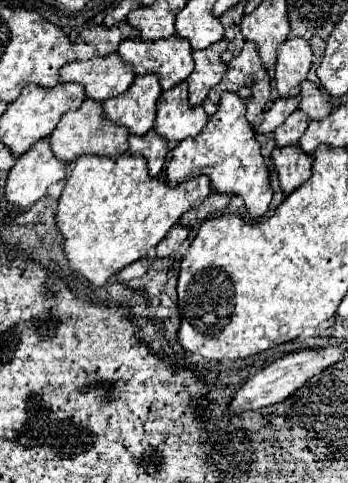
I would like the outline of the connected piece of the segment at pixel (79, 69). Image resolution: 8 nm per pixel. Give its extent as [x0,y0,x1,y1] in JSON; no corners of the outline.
[59,53,135,101]

